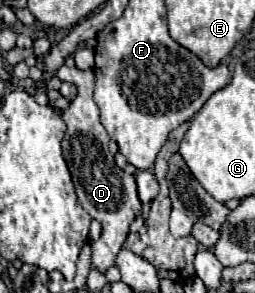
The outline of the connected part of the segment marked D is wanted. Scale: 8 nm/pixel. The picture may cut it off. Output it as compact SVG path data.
M61 66L57 70L57 76L63 82L73 82L79 90L75 100L71 100L69 110L61 114L63 122L67 124L67 132L63 136L63 156L73 176L79 204L91 214L91 218L97 218L103 224L101 238L91 244L91 268L105 274L111 266L115 266L117 252L121 250L129 234L131 222L137 218L137 214L141 214L141 202L137 198L137 184L131 174L123 172L115 164L113 154L107 150L109 136L99 120L99 106L93 100L93 84L95 84L93 72L91 70L81 72L77 68Z

